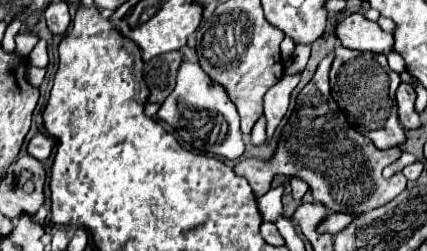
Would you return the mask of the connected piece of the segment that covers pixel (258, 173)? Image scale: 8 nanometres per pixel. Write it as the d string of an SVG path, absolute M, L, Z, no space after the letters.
M334 52L322 58L312 80L300 92L292 118L282 130L274 158L270 162L248 158L234 166L234 172L248 180L258 198L271 189L272 178L276 174L286 174L304 180L310 186L314 200L324 204L328 210L360 214L388 204L406 188L408 180L402 172L394 174L390 180L382 178L382 168L394 162L400 156L400 150L378 150L366 136L358 134L352 126L348 126L342 110L332 100L328 84L332 60Z

